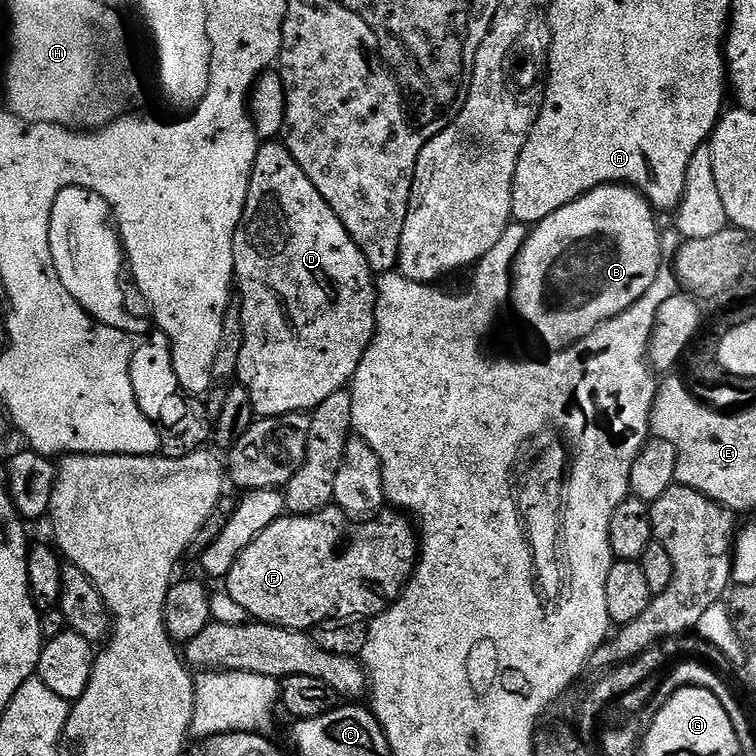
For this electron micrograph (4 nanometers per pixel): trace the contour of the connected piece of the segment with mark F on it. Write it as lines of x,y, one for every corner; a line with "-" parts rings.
329,506
309,516
285,514
275,520
234,562
226,591
253,621
308,632
327,620
362,620
381,616
407,586
418,559
418,532
407,515
384,510
357,522
341,508

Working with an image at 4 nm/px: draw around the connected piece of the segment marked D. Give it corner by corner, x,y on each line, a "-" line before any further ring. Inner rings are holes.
264,142
256,151
256,160
252,164
252,177
246,194
246,206
242,210
242,218
238,222
238,230
234,234
234,277
235,287
238,289
238,307
241,310
241,326
244,331
242,338
242,350
238,356
236,376
239,383
248,392
252,411
260,418
275,418
285,416
291,412
311,413
330,394
343,392
352,383
352,376
358,370
362,358
366,354
372,335
376,333
376,282
372,267
366,262
366,258
358,250
358,246
346,234
346,226
338,222
334,210
314,190
314,182
306,178
302,166
294,162
290,150
282,142

